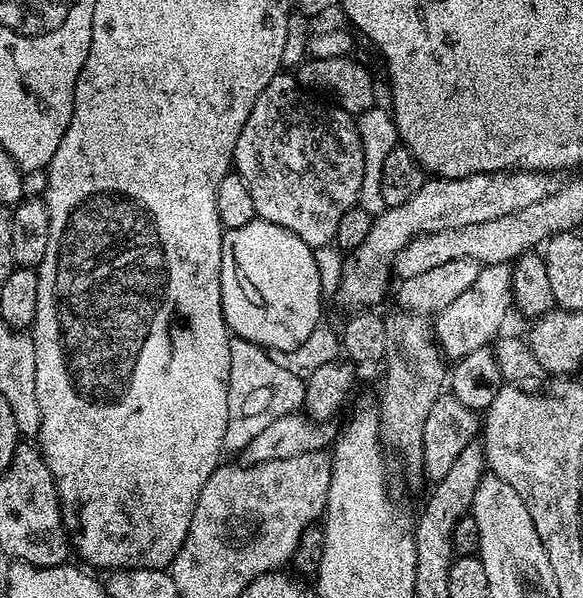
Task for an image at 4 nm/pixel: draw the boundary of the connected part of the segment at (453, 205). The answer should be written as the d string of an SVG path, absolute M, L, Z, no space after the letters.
M506 171L503 173L476 173L475 175L467 175L466 177L433 177L432 179L427 179L425 180L424 183L421 185L421 189L419 190L418 193L415 195L411 195L411 199L407 199L407 203L399 203L399 207L387 207L385 208L382 213L376 214L373 219L373 226L371 227L371 231L367 231L367 237L363 239L363 243L359 243L357 249L352 250L351 256L353 257L350 259L349 262L346 263L345 265L345 270L342 271L341 273L341 282L338 283L337 285L337 301L339 304L342 305L343 308L349 309L348 311L369 311L372 310L374 307L373 305L377 305L380 303L381 300L384 299L385 297L385 292L388 291L389 289L389 273L391 277L391 270L393 269L393 261L396 259L396 257L399 255L399 251L403 251L403 247L407 247L407 243L411 243L411 239L415 239L419 235L423 235L424 233L435 233L437 231L447 231L451 227L468 227L470 223L487 223L487 219L499 219L501 215L511 215L513 211L523 211L523 207L531 207L531 203L543 203L543 199L547 199L549 195L552 193L556 192L556 190L559 188L559 181L557 181L558 178L554 176L552 173L526 173L524 171Z

